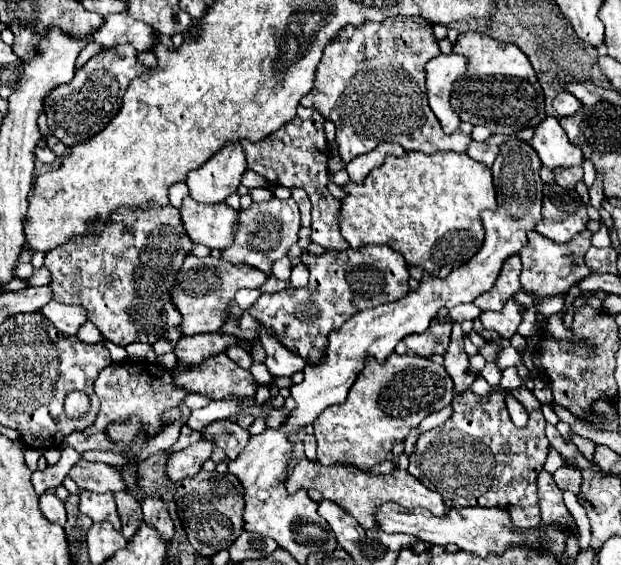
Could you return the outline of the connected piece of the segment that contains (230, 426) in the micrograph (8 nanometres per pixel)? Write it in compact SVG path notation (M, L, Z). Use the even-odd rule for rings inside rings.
M216 421L202 431L202 439L212 441L216 447L226 451L228 459L234 459L242 449L246 439L250 439L250 433L242 427L238 427L234 421Z

